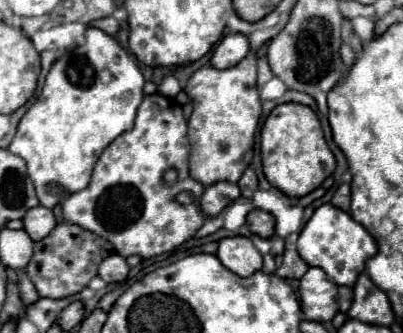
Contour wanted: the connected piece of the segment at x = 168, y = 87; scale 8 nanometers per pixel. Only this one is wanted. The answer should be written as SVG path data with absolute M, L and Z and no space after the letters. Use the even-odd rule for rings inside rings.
M168 75L163 78L163 81L161 81L158 91L167 97L175 98L177 94L181 91L180 84L178 80L172 76Z

